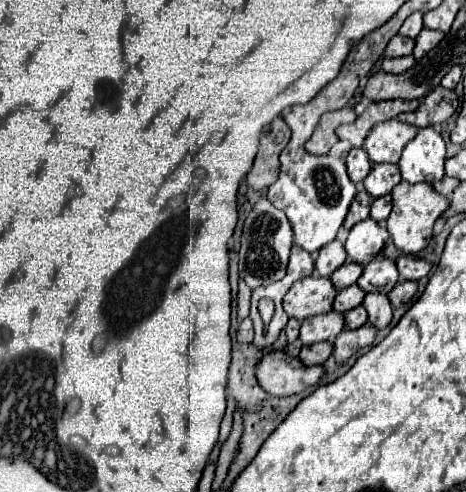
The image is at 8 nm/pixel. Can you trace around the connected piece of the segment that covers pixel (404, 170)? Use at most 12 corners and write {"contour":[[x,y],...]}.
{"contour":[[434,126],[418,130],[398,162],[402,180],[444,176],[446,144]]}

